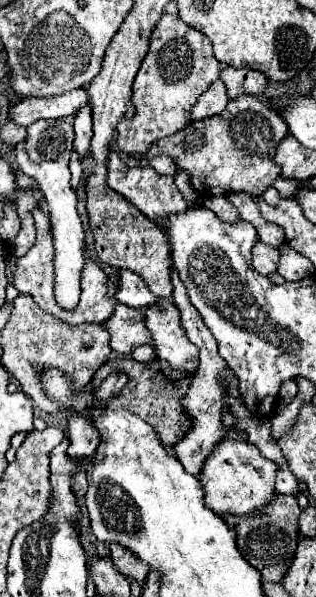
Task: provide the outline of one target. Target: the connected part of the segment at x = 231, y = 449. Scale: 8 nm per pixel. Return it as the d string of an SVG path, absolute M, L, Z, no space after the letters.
M227 439L205 463L205 475L201 475L201 485L205 487L205 505L215 513L239 517L263 511L277 495L277 473L279 467L271 459L265 459L257 447L245 443L245 439Z

